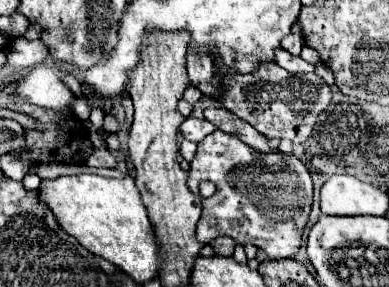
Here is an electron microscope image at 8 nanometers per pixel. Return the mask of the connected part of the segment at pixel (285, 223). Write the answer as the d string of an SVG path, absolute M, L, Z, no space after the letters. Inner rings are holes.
M215 130L199 142L189 168L189 188L199 194L199 182L211 180L217 192L203 200L197 240L209 244L213 238L229 236L237 244L253 244L269 258L293 258L301 246L303 230L313 204L313 182L307 166L293 154L257 152L237 136ZM257 160L269 160L269 168Z

